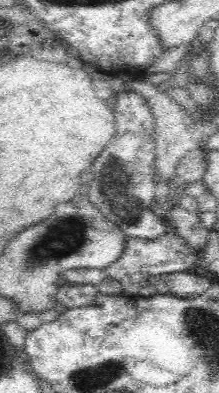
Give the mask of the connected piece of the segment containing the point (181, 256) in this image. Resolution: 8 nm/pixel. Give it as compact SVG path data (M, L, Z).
M169 229L167 234L152 241L129 238L128 246L126 246L124 253L116 262L113 262L104 270L108 279L120 282L123 290L120 294L127 295L128 297L136 296L140 291L142 282L148 278L187 272L194 269L198 261L197 254L188 249L188 246L185 246L184 240L176 235L172 229Z

